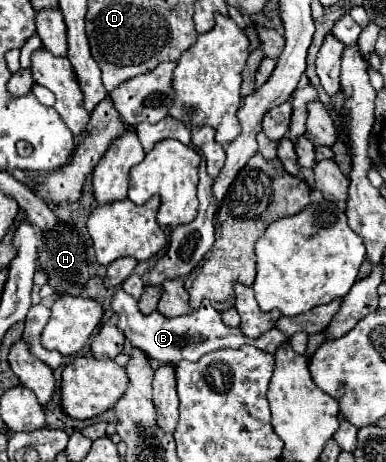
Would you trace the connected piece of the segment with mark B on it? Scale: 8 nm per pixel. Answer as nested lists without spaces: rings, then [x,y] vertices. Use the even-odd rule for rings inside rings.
[[[118,289],[112,295],[112,309],[118,315],[118,329],[126,335],[126,339],[142,349],[146,355],[150,355],[150,359],[166,365],[166,363],[176,363],[176,361],[198,361],[200,357],[204,357],[206,353],[218,351],[218,349],[240,349],[244,345],[254,345],[262,351],[268,353],[276,353],[276,347],[280,347],[282,343],[286,343],[286,335],[282,335],[278,329],[270,329],[264,335],[256,337],[256,339],[248,339],[246,335],[242,335],[242,331],[238,327],[228,327],[224,325],[220,313],[210,305],[208,299],[202,301],[198,311],[180,315],[180,317],[166,317],[160,311],[152,311],[150,315],[142,315],[142,311],[138,309],[138,303],[134,297],[130,297],[128,293],[124,293],[122,289]]]

